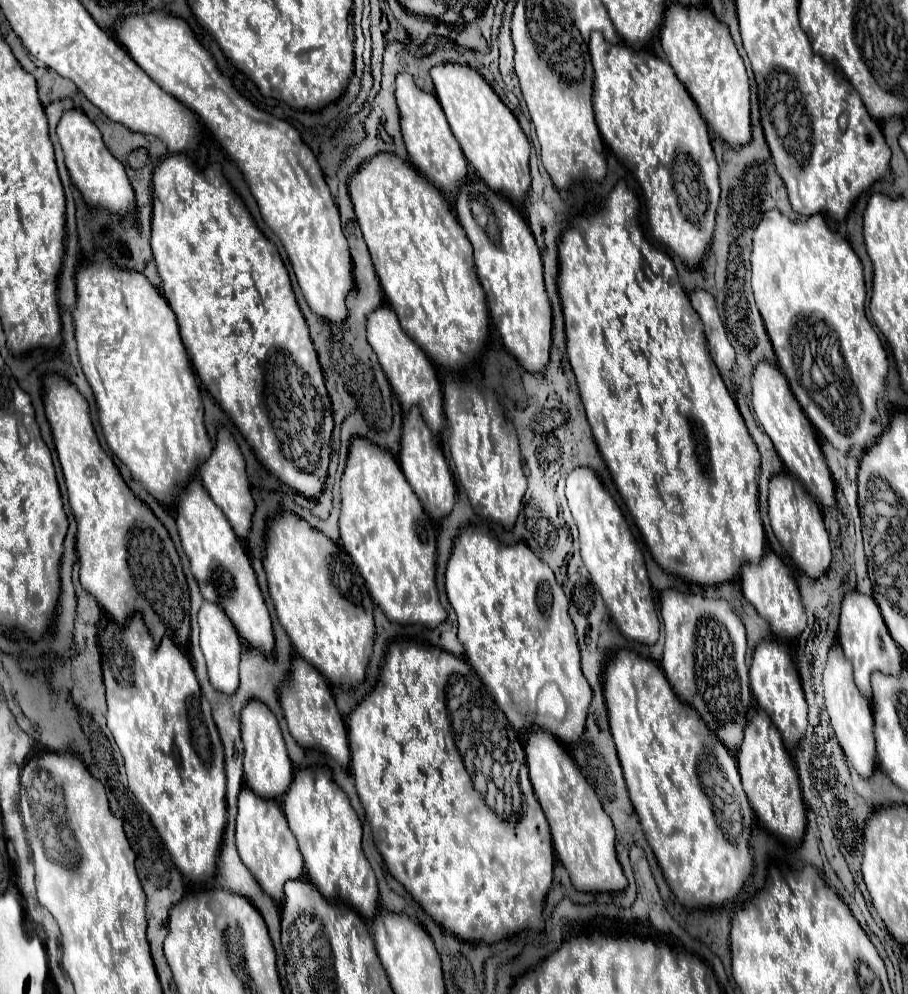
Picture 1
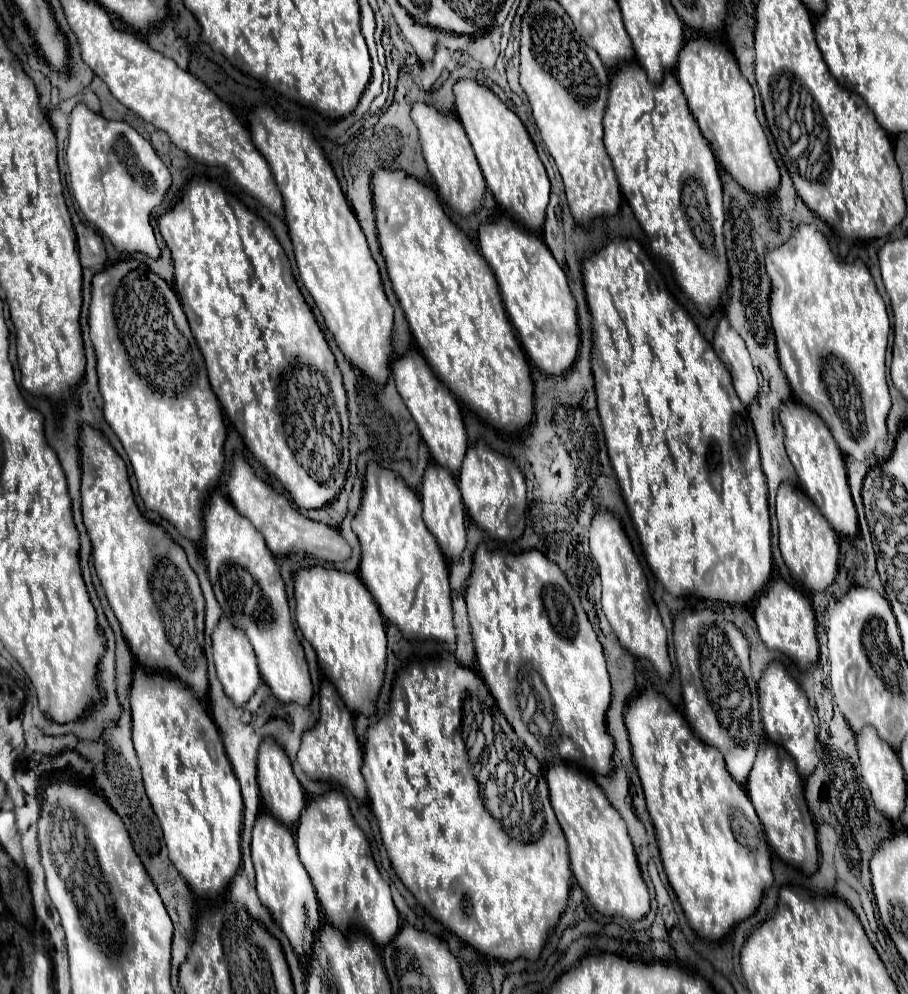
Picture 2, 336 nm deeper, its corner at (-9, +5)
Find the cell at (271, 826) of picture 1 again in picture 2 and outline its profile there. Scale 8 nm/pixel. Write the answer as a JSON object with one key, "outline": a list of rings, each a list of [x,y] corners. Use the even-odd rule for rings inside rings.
{"outline":[[[262,813],[254,823],[252,861],[256,869],[256,889],[262,905],[272,913],[272,919],[280,925],[280,929],[288,937],[294,953],[302,961],[310,963],[314,939],[318,937],[318,931],[322,927],[320,905],[310,875],[304,871],[304,865],[298,859],[296,843],[290,829],[274,821],[270,813]]]}

